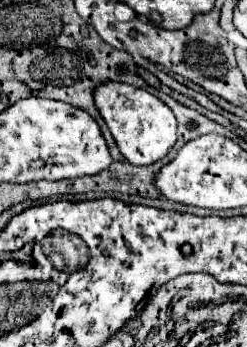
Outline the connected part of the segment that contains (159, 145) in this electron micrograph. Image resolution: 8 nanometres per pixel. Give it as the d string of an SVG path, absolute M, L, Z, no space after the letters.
M103 81L93 93L95 107L107 123L113 139L117 141L123 157L133 165L149 165L163 159L177 141L177 121L173 111L155 95L135 85L123 85L119 81Z

